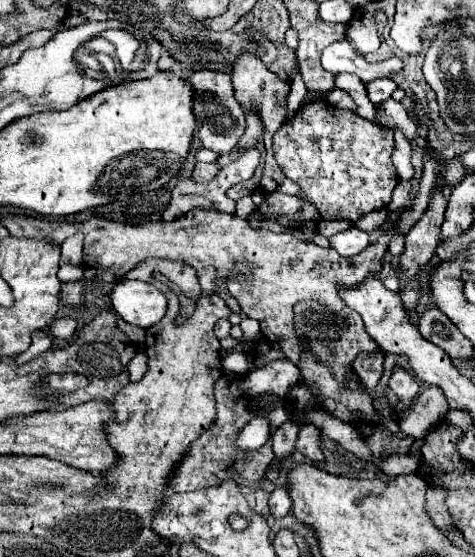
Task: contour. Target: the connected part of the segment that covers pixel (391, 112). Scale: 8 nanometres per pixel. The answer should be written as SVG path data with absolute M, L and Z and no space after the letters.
M388 99L388 101L384 103L384 111L380 113L380 121L382 121L382 125L386 125L386 127L388 127L388 123L392 123L392 125L396 125L398 129L402 129L404 135L406 135L406 139L414 139L414 135L416 135L416 127L414 127L416 121L414 121L412 115L408 113L408 109L402 105L402 101Z

